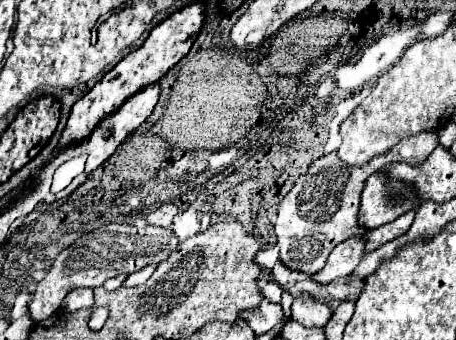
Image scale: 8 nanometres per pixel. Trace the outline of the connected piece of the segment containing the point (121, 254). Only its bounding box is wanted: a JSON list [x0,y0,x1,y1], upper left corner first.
[29,223,177,323]

